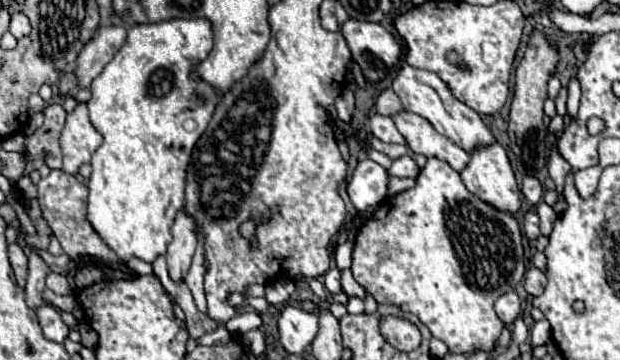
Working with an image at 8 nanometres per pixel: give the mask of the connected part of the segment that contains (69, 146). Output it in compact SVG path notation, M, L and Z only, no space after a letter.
M78 103L78 107L68 115L60 137L60 147L64 155L62 171L76 175L80 165L90 163L90 157L100 143L102 135L92 127L86 103Z

